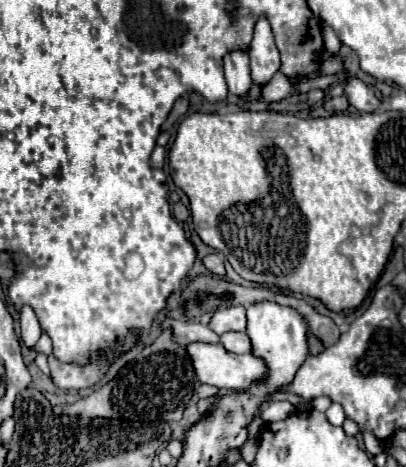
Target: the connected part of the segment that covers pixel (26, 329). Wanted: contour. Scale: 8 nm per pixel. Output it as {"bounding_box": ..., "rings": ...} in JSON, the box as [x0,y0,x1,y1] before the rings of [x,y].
{"bounding_box":[20,304,40,346],"rings":[[[24,304],[24,308],[20,310],[20,338],[26,346],[36,346],[38,338],[40,338],[40,324],[36,320],[36,314],[32,312],[32,308],[28,308],[28,304]]]}

